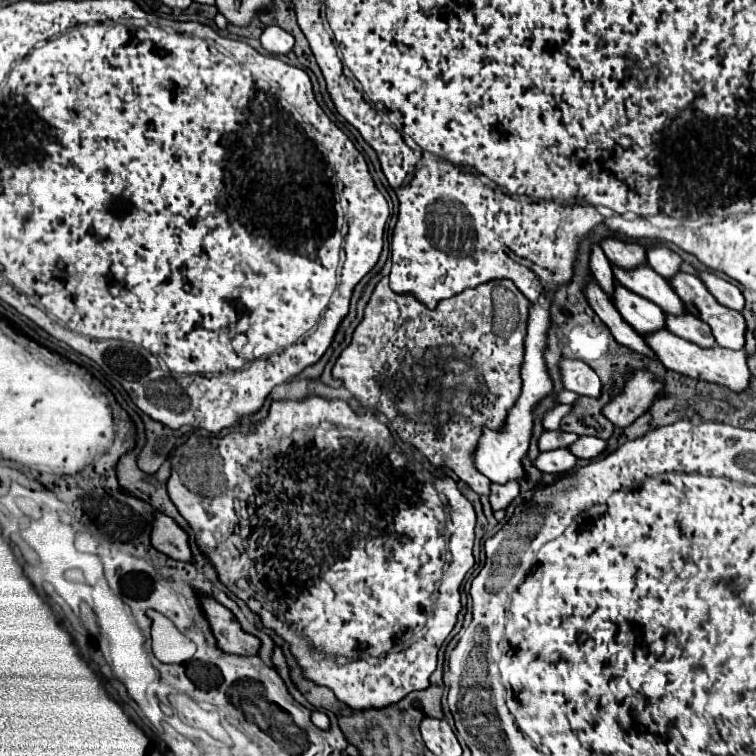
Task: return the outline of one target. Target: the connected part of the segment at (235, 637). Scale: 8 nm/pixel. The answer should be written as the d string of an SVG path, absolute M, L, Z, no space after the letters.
M200 596L200 608L210 624L218 648L240 656L258 654L260 640L252 634L246 634L228 608L218 604L212 596Z

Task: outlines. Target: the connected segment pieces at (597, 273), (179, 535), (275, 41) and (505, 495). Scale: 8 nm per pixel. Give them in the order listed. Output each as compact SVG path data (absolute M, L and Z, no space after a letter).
M594 244L592 252L590 252L590 270L592 270L594 278L598 280L598 284L602 286L602 290L608 296L612 296L612 292L614 292L614 274L612 274L608 258L602 254L602 248L598 244Z
M154 512L150 542L158 552L162 552L174 560L182 560L182 562L192 560L186 532L180 526L176 526L176 522L172 518L168 518L166 514Z
M268 26L260 34L260 44L270 54L288 54L294 46L294 36L280 26Z
M506 482L506 484L490 484L490 504L492 510L504 510L516 496L520 488L518 482Z

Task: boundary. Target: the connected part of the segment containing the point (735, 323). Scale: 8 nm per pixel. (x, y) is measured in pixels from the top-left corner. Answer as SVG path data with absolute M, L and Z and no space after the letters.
M680 272L670 278L670 286L676 290L678 298L682 298L686 312L702 318L712 328L712 336L720 346L732 350L744 348L746 322L742 314L724 308L712 294L708 294L706 286L698 282L698 276Z

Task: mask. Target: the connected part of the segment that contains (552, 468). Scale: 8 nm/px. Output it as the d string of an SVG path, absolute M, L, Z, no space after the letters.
M560 448L560 450L550 450L550 452L540 452L540 456L532 462L540 472L550 472L550 474L562 474L568 472L576 466L578 458L570 454L570 450Z

